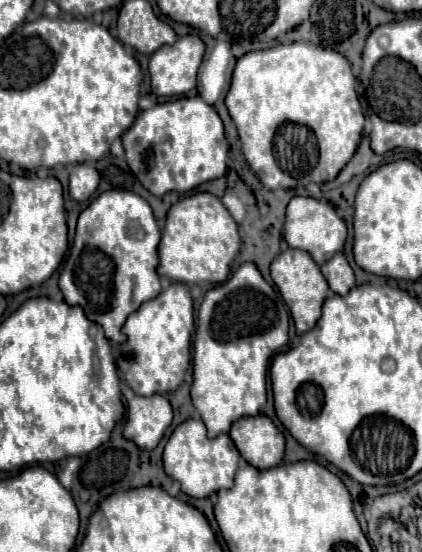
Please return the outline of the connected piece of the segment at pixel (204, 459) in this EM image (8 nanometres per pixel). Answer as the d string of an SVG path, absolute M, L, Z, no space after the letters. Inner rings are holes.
M187 420L173 430L169 442L165 444L163 466L171 478L181 482L181 490L185 494L195 498L207 498L209 494L221 488L233 486L239 458L241 456L227 434L221 434L215 440L209 440L205 434L205 424L201 420Z

